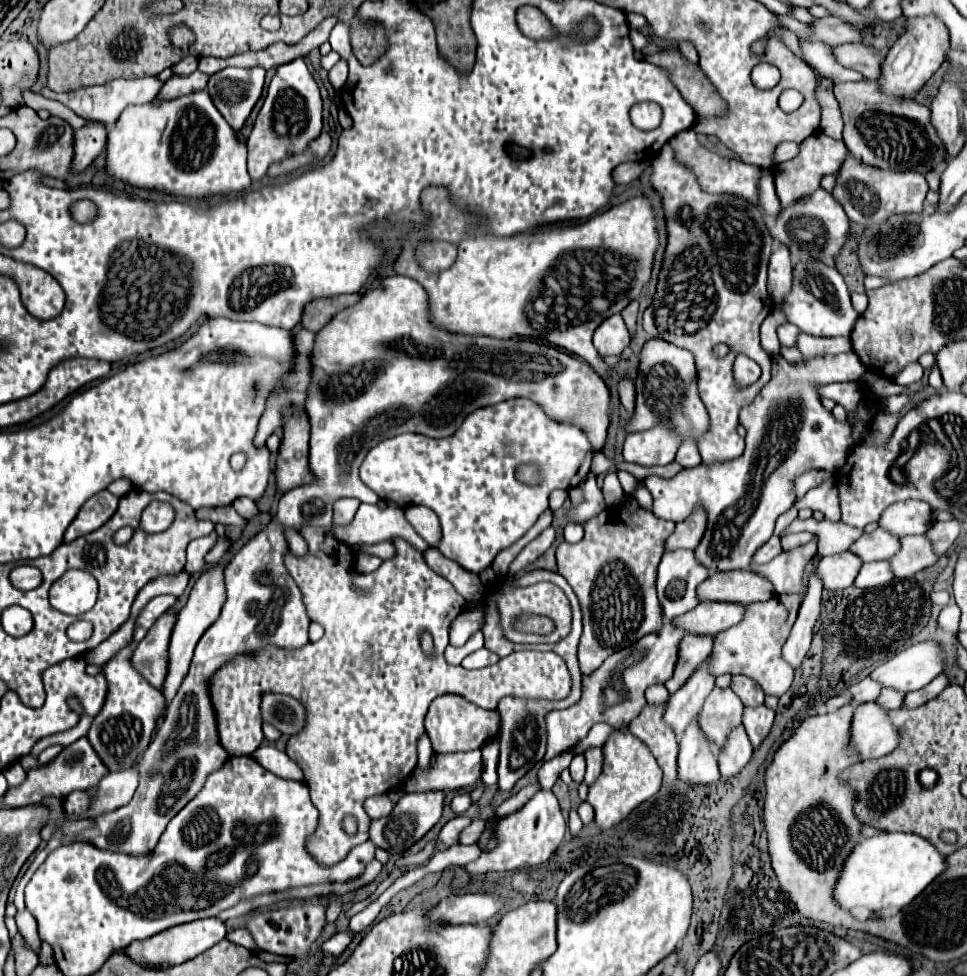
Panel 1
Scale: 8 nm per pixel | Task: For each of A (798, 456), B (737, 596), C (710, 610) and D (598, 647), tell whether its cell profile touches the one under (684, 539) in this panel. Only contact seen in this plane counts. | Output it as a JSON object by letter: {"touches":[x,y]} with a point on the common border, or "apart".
{"A":{"touches":[704,527]},"B":"apart","C":"apart","D":{"touches":[666,540]}}

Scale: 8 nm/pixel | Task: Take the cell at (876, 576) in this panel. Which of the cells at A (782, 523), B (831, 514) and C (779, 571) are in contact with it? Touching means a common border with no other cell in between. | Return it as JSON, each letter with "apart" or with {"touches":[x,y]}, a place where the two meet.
{"A":"apart","B":"apart","C":"apart"}

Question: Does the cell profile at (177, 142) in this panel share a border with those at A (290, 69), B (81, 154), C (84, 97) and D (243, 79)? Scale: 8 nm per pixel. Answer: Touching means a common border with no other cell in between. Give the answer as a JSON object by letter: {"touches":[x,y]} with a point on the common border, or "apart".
{"A":{"touches":[246,164]},"B":{"touches":[106,140]},"C":{"touches":[126,107]},"D":{"touches":[219,110]}}

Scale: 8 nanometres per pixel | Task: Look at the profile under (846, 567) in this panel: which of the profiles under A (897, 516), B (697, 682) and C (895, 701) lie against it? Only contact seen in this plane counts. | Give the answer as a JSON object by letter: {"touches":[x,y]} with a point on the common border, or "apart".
{"A":"apart","B":"apart","C":"apart"}

